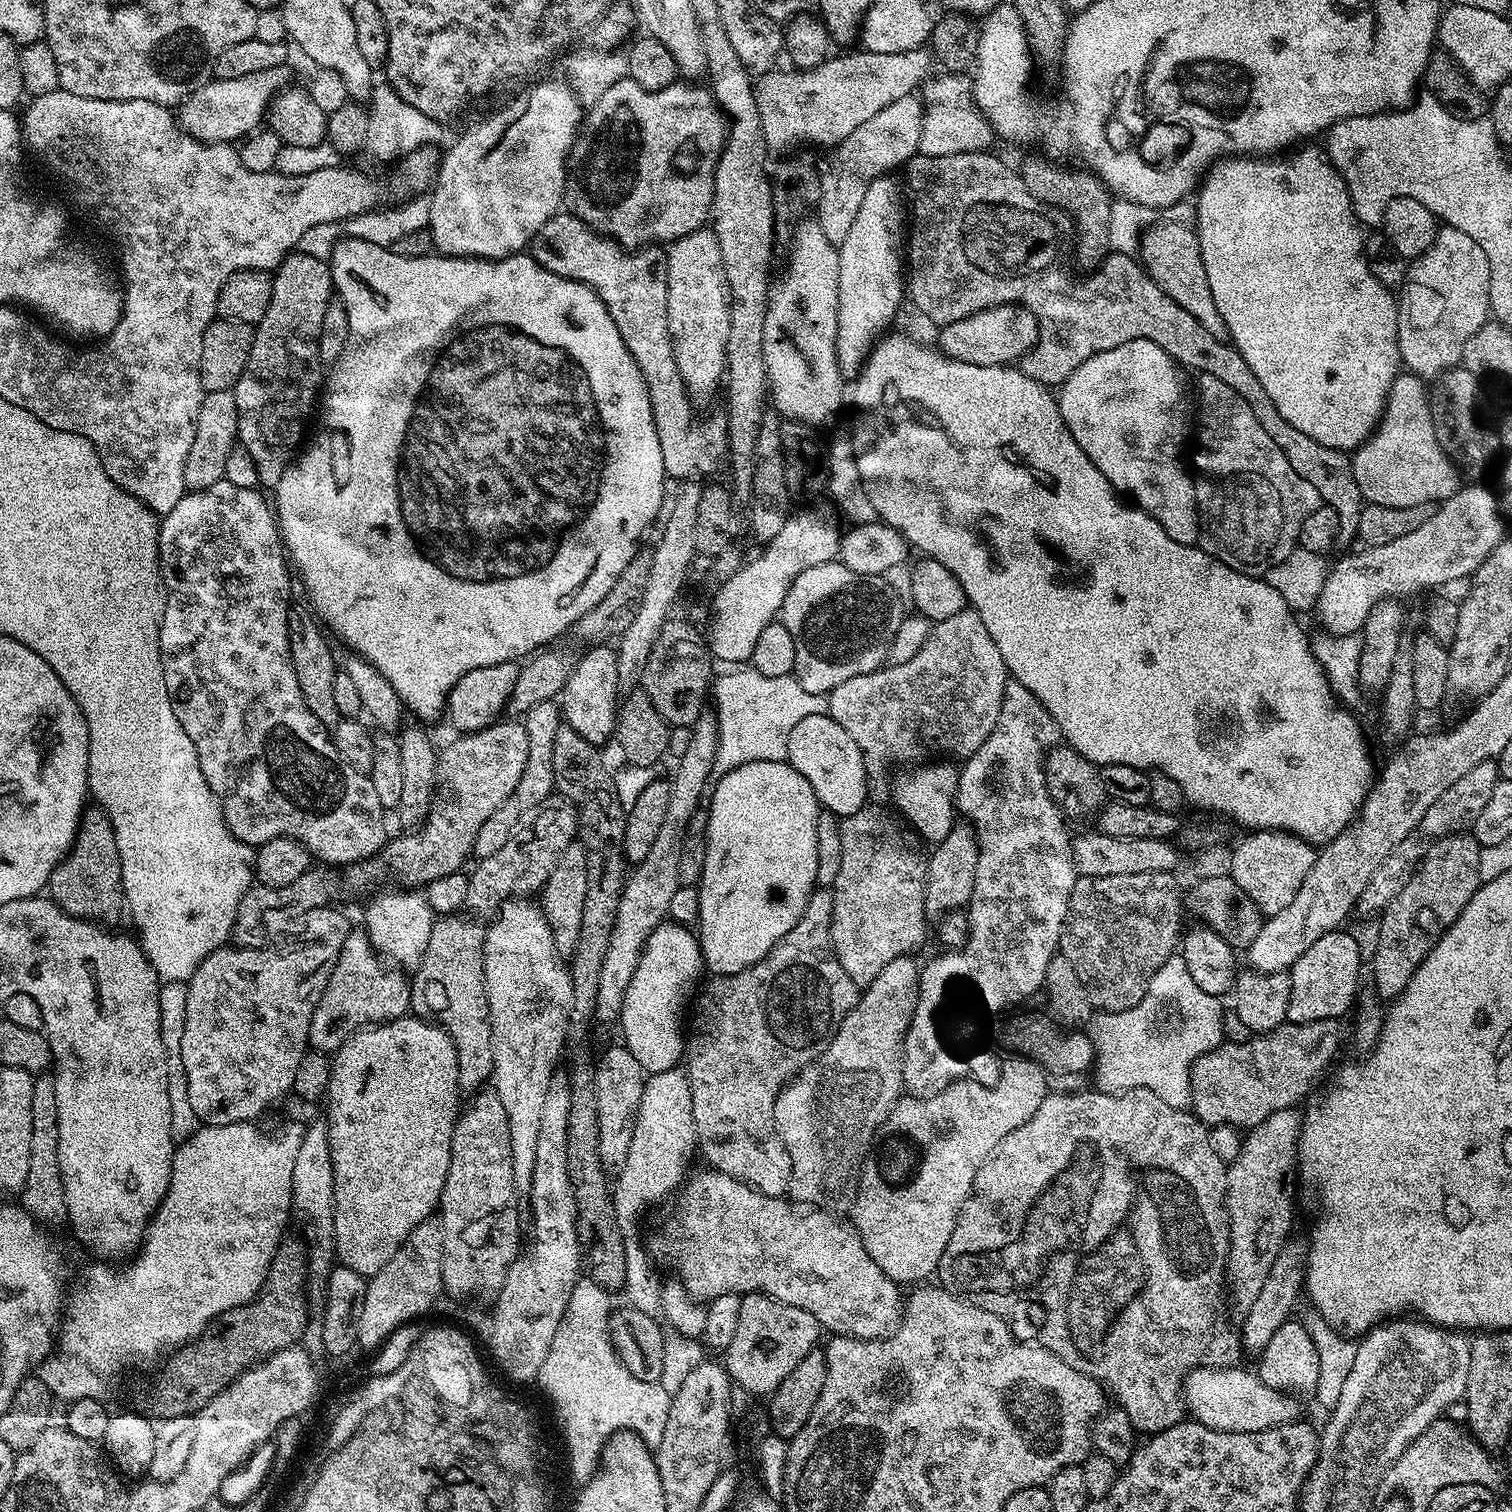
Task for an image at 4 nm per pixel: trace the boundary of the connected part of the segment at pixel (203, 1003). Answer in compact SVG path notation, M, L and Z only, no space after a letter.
M336 906L315 908L305 916L300 917L297 930L293 936L277 939L264 948L242 948L239 946L225 946L214 950L201 962L198 970L186 982L186 1030L180 1035L180 1049L182 1050L182 1070L186 1074L186 1090L190 1098L190 1106L194 1106L194 1114L201 1125L230 1126L231 1124L247 1124L259 1121L259 1116L267 1108L272 1108L284 1095L289 1095L294 1086L294 1074L298 1070L298 1062L302 1062L305 1052L309 1051L308 1035L310 1034L310 1018L322 998L322 990L326 990L326 982L330 982L330 974L334 970L334 962L338 962L338 954L342 954L342 942L346 942L350 931L348 920L336 909Z

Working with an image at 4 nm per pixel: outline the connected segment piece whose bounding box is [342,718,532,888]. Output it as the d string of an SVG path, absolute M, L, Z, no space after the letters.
M508 718L483 728L480 732L469 732L455 737L445 748L439 749L436 758L436 787L432 790L432 804L428 807L426 818L409 836L389 839L385 843L381 855L345 867L342 880L352 888L368 888L375 880L380 880L388 871L392 871L400 880L405 880L408 886L423 886L434 878L442 878L445 874L454 874L465 867L464 863L472 856L472 847L478 838L478 830L482 830L482 822L514 794L518 786L518 778L522 778L522 770L526 770L526 762L530 758L530 738L526 738L523 723Z

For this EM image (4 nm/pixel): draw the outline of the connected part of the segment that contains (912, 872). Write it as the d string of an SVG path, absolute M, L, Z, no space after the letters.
M868 802L856 814L840 820L842 866L831 886L834 898L832 949L838 962L842 962L842 970L846 970L852 981L861 986L874 982L874 978L878 978L878 974L894 962L894 958L915 953L915 948L923 942L930 927L924 905L929 858L925 841L920 839L905 817L888 808Z

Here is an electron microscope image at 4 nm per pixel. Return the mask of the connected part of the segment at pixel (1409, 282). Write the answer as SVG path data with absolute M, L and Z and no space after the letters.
M1441 227L1427 250L1411 261L1404 285L1398 289L1398 350L1403 367L1425 382L1435 381L1448 368L1455 368L1464 359L1466 342L1490 320L1490 262L1486 250L1462 234L1462 230Z

